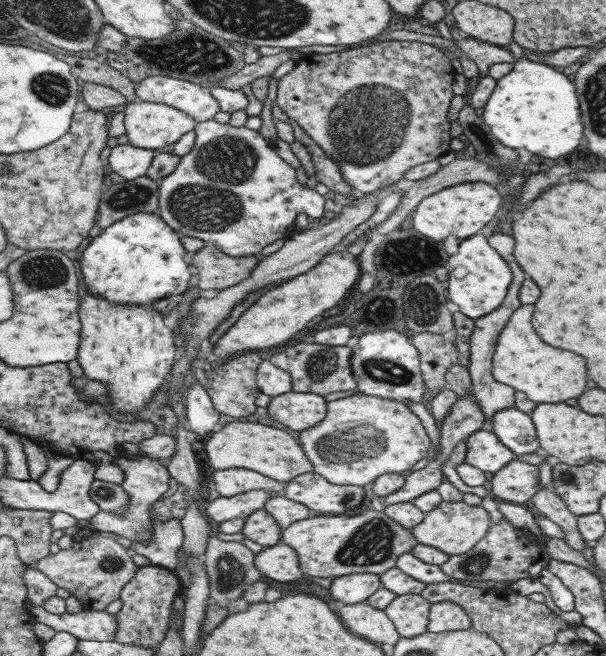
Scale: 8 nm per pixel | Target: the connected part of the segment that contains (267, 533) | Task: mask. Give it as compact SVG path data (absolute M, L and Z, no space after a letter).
M263 508L255 510L244 518L240 532L245 538L257 542L262 547L270 547L279 543L281 530L282 528Z

